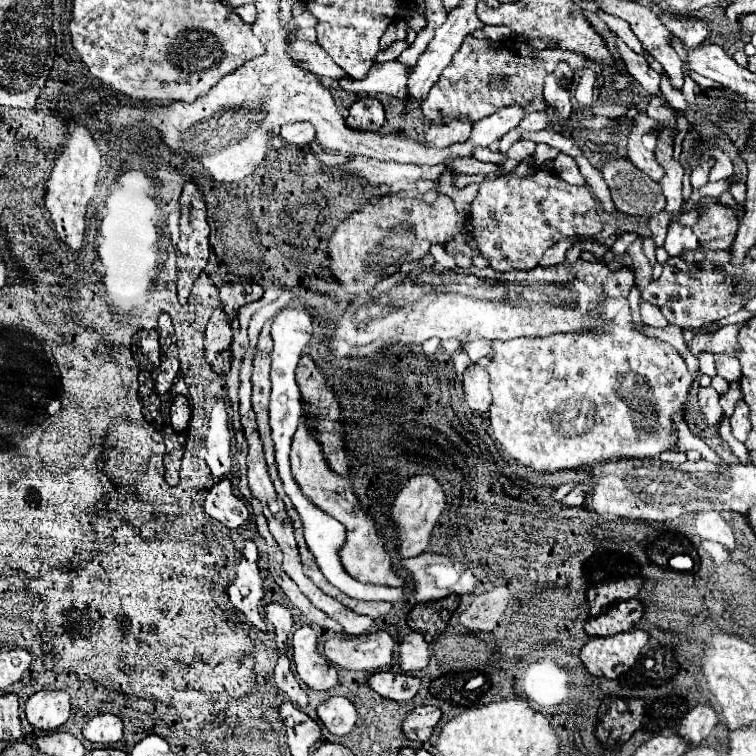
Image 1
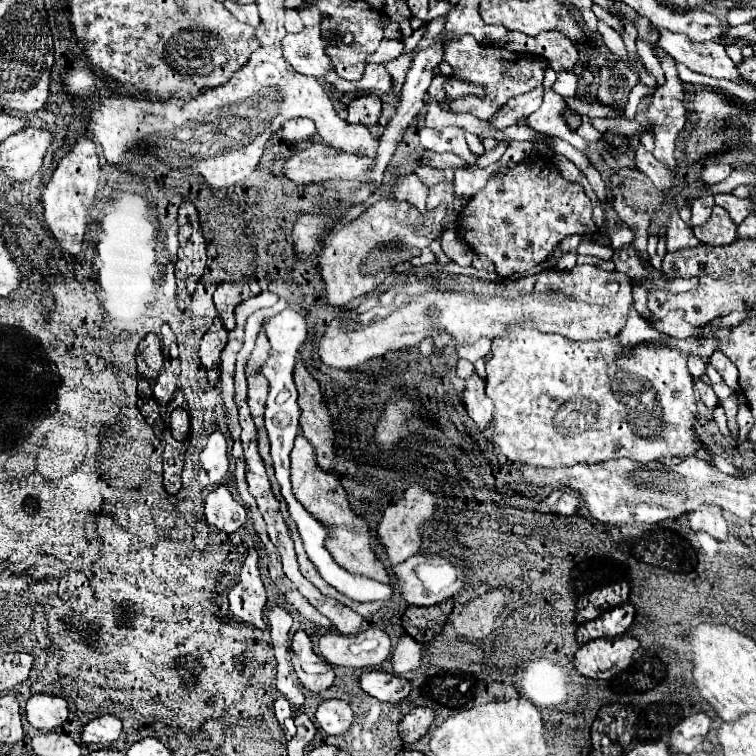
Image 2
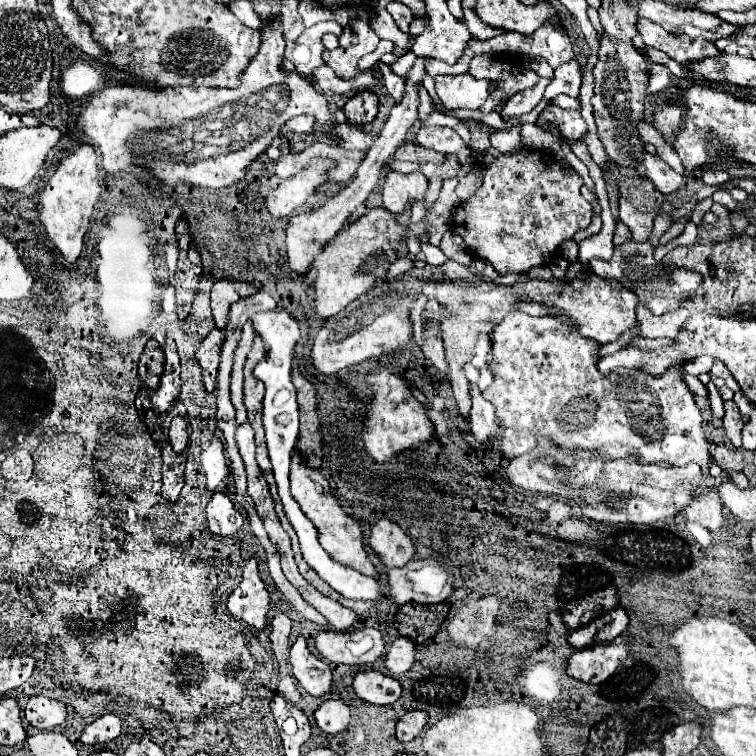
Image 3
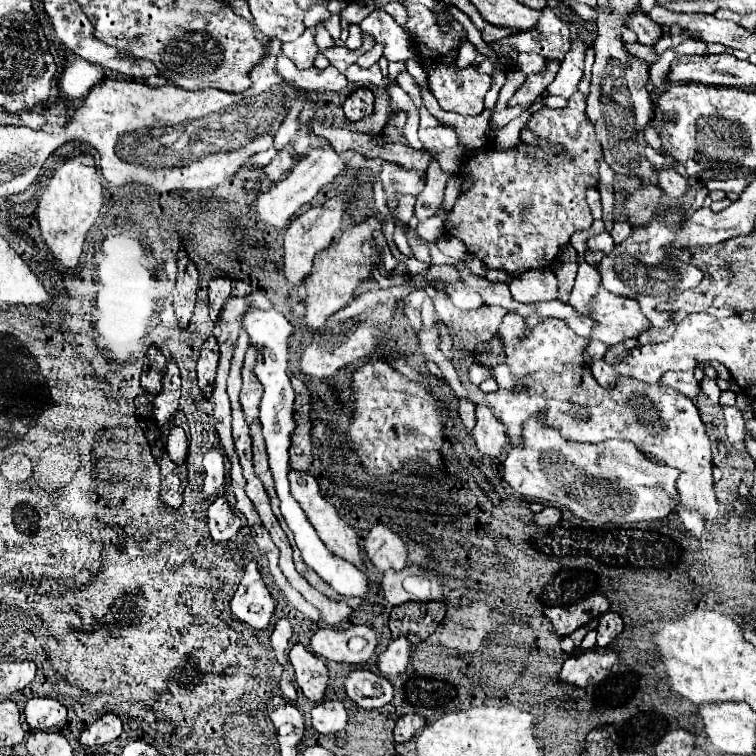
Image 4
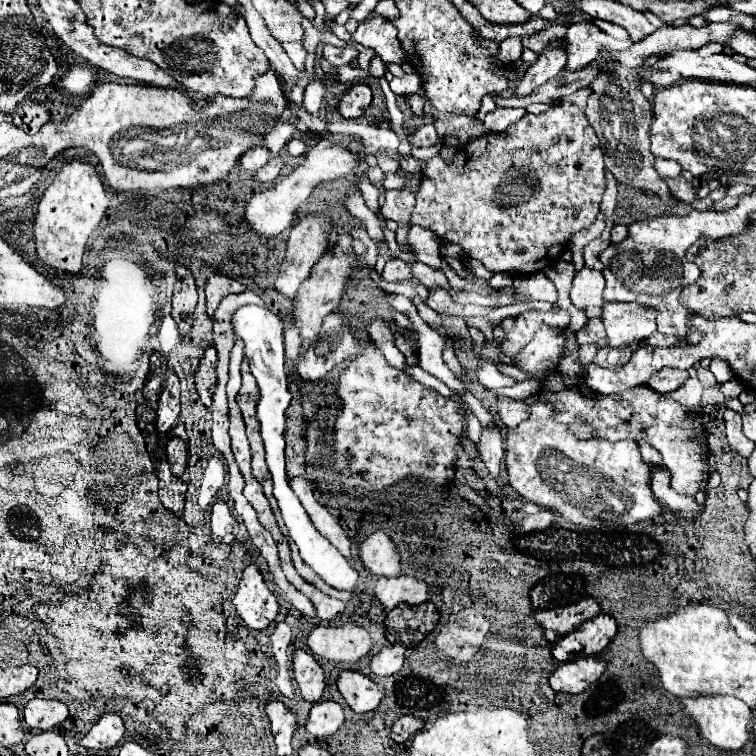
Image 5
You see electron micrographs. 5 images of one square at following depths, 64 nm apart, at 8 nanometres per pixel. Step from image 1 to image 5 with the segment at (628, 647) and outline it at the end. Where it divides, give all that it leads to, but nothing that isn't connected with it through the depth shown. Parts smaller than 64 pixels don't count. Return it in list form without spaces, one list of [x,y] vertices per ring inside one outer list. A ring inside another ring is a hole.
[[[584,656],[584,658],[560,664],[548,678],[548,684],[554,692],[580,694],[590,684],[594,684],[604,670],[606,670],[604,662],[598,662],[594,656]]]

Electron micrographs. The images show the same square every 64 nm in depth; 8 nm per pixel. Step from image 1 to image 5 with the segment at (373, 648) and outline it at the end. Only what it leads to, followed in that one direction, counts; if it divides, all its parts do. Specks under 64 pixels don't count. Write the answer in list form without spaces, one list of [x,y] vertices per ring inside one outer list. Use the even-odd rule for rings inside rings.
[[[316,626],[306,638],[312,654],[332,662],[358,662],[372,648],[372,638],[362,626]]]

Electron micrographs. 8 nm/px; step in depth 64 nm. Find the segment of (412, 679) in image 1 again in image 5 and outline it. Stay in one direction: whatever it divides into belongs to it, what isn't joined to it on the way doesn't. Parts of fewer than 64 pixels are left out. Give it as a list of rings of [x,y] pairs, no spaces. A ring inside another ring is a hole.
[[[342,670],[336,678],[336,686],[350,710],[358,714],[374,710],[384,696],[382,690],[368,676],[352,670]]]

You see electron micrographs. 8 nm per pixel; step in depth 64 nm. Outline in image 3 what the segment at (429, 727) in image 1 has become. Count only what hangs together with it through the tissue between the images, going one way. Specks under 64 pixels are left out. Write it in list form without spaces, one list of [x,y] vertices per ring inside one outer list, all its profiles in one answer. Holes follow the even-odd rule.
[[[420,710],[406,712],[396,724],[396,738],[400,742],[410,742],[424,730],[426,724],[428,724],[428,714],[426,712],[420,712]]]

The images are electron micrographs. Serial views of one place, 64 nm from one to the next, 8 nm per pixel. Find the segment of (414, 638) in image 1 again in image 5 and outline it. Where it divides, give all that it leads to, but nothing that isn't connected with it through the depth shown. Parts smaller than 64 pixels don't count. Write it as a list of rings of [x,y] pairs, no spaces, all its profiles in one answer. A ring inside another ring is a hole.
[[[392,644],[382,648],[372,660],[370,660],[370,670],[376,676],[392,676],[396,672],[400,672],[402,664],[404,664],[404,644]]]

